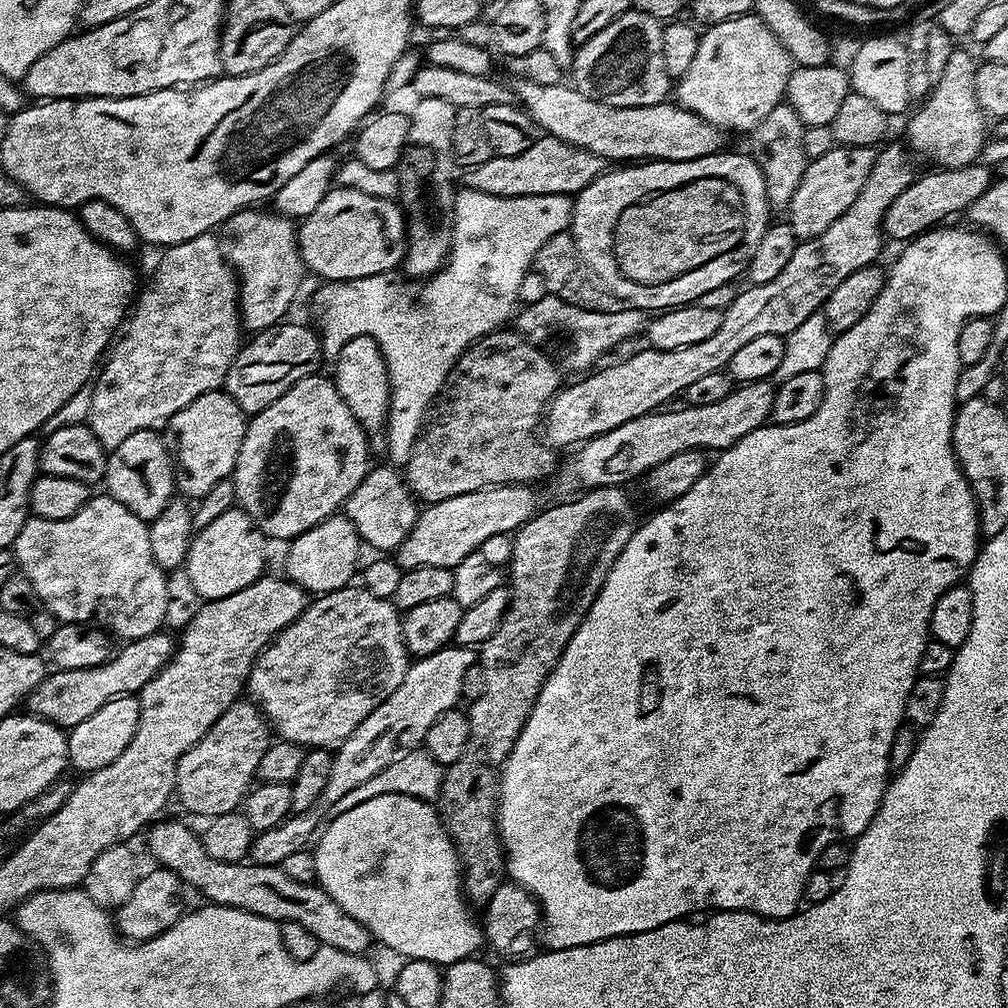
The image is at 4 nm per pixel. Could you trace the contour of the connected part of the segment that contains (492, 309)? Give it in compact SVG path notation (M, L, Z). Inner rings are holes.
M461 187L456 192L456 201L454 202L454 210L452 211L452 248L448 252L448 259L443 268L436 273L435 276L425 279L424 284L420 288L420 296L412 296L412 292L400 280L392 280L394 278L392 272L383 272L382 274L370 274L370 278L358 278L357 280L334 280L331 282L321 283L320 289L316 292L316 316L320 319L318 323L318 332L322 337L324 345L325 357L335 358L339 351L342 350L346 342L350 342L352 338L359 335L369 335L374 338L378 346L381 348L381 354L385 358L385 364L388 367L389 386L391 392L389 394L389 410L387 419L387 447L386 455L392 460L391 463L396 466L407 464L412 447L417 438L420 437L420 430L424 426L424 421L436 399L436 395L440 393L440 387L444 385L444 380L450 374L450 370L456 365L456 360L466 351L471 344L481 340L484 336L489 336L492 332L497 331L510 317L513 315L514 309L517 307L516 299L520 296L520 287L524 284L524 275L530 272L530 269L536 263L536 255L538 250L542 250L542 246L546 246L546 242L554 234L569 231L572 223L572 196L563 196L562 194L542 194L541 196L495 196L494 194L482 194L473 188Z

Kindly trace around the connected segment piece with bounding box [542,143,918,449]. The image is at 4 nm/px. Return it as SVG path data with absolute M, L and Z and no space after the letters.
M885 143L877 151L876 161L870 170L870 178L866 178L858 198L854 198L854 202L850 202L850 206L844 213L834 222L830 222L830 226L826 226L822 235L814 236L810 240L800 240L793 256L790 257L790 262L771 282L753 284L741 290L734 298L734 302L730 302L730 306L723 309L722 326L718 326L718 330L715 334L710 334L710 338L694 346L682 346L674 350L644 346L641 352L636 352L633 356L610 365L609 368L601 367L596 370L601 372L593 371L577 379L580 381L570 385L569 388L568 385L561 387L548 405L542 420L543 431L548 431L547 443L557 449L564 448L567 444L576 446L622 426L622 422L630 422L648 412L663 409L667 405L664 404L667 400L674 399L679 392L680 395L687 393L689 386L693 382L699 382L706 374L725 371L734 354L738 354L738 350L742 350L742 346L748 345L753 338L762 338L762 334L789 336L792 331L798 329L798 326L801 326L802 322L806 322L811 315L823 309L826 298L830 298L830 294L845 278L850 278L854 270L862 270L868 264L877 263L881 259L880 247L886 244L884 219L890 210L890 202L894 202L894 198L898 198L898 194L902 194L902 190L906 190L906 186L910 186L918 175L917 169L914 170L910 165L904 164L905 145L903 143L887 144Z

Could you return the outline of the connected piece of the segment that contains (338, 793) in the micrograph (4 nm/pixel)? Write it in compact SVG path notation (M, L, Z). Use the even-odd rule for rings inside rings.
M457 644L448 645L442 650L435 651L434 654L415 659L409 665L406 674L403 675L402 682L398 684L398 689L394 690L389 698L386 698L384 702L372 710L366 719L363 719L343 743L340 744L340 747L335 749L329 779L326 781L322 794L319 795L318 802L301 812L292 812L280 824L274 825L272 829L261 831L252 841L251 863L274 864L278 866L290 854L305 851L309 847L310 841L317 835L323 820L331 813L330 808L332 806L333 808L337 807L343 795L362 785L367 779L372 778L374 774L380 773L386 765L392 763L398 750L396 748L400 746L402 746L401 748L412 748L423 743L426 734L430 730L430 726L437 721L438 717L451 711L457 705L455 703L461 699L463 675L466 674L468 669L475 667L477 662L478 652L475 647Z

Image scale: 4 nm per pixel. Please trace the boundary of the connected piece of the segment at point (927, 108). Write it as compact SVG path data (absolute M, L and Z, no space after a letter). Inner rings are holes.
M953 47L946 67L942 69L942 78L929 96L925 96L916 113L907 117L908 140L906 144L920 156L933 160L933 165L942 168L961 168L977 163L980 152L986 143L984 120L986 113L978 104L978 94L974 94L974 74L977 57L974 58L966 49Z

